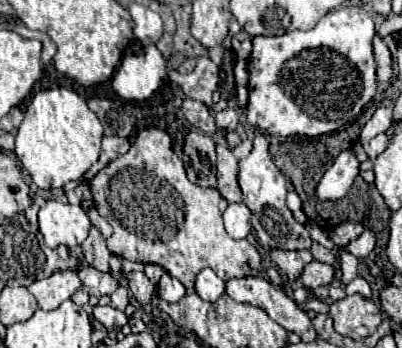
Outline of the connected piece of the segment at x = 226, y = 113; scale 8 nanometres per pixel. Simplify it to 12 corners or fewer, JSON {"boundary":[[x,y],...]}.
{"boundary":[[233,108],[217,112],[217,128],[235,130],[239,124]]}

